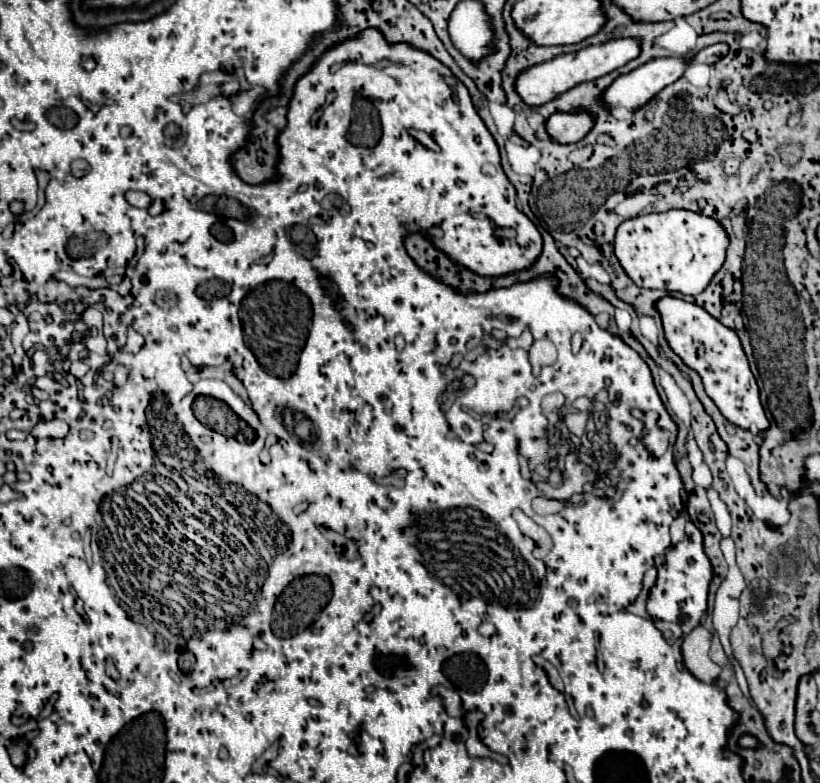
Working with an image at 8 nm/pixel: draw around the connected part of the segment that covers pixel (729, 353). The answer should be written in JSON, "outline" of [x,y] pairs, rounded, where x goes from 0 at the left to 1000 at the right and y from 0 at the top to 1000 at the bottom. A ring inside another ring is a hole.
{"outline":[[[810,378],[800,386],[800,393],[807,404],[810,427],[817,444],[834,460],[837,467],[846,470],[854,478],[861,503],[878,521],[880,531],[907,549],[937,549],[939,536],[927,513],[924,490],[920,478],[915,475],[915,465],[900,427],[871,404],[866,404],[856,391],[834,386],[822,378]]]}

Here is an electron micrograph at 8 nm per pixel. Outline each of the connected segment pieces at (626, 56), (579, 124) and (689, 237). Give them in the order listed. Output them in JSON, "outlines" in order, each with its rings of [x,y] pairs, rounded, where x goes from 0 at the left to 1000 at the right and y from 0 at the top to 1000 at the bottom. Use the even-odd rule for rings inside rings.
{"outlines":[[[[754,49],[754,51],[741,51],[739,56],[710,61],[698,69],[678,72],[676,77],[668,77],[668,79],[661,79],[656,84],[639,89],[629,102],[629,115],[644,135],[661,135],[661,133],[671,130],[673,125],[678,125],[680,120],[695,115],[700,107],[727,102],[727,100],[756,87],[759,82],[766,82],[768,77],[780,72],[780,56],[783,56],[783,51],[778,51],[778,49]]],[[[678,143],[668,151],[666,156],[668,171],[673,179],[683,184],[695,184],[710,179],[722,163],[724,163],[724,151],[720,143]]],[[[822,266],[815,271],[785,273],[759,284],[751,296],[749,324],[754,327],[761,347],[780,368],[802,368],[849,378],[859,373],[871,350],[880,342],[888,312],[890,304],[878,281],[854,271]],[[851,342],[868,342],[868,347],[856,347],[856,368],[851,368]]]]}

